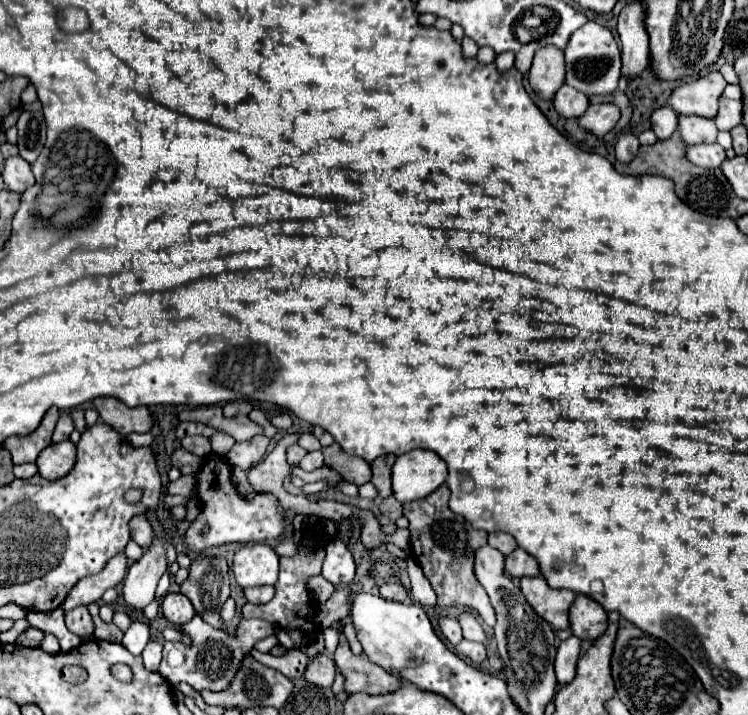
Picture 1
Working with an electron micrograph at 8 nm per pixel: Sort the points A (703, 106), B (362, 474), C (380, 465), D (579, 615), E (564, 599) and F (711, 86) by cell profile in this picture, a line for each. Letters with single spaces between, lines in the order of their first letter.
A F
B
C
D
E

